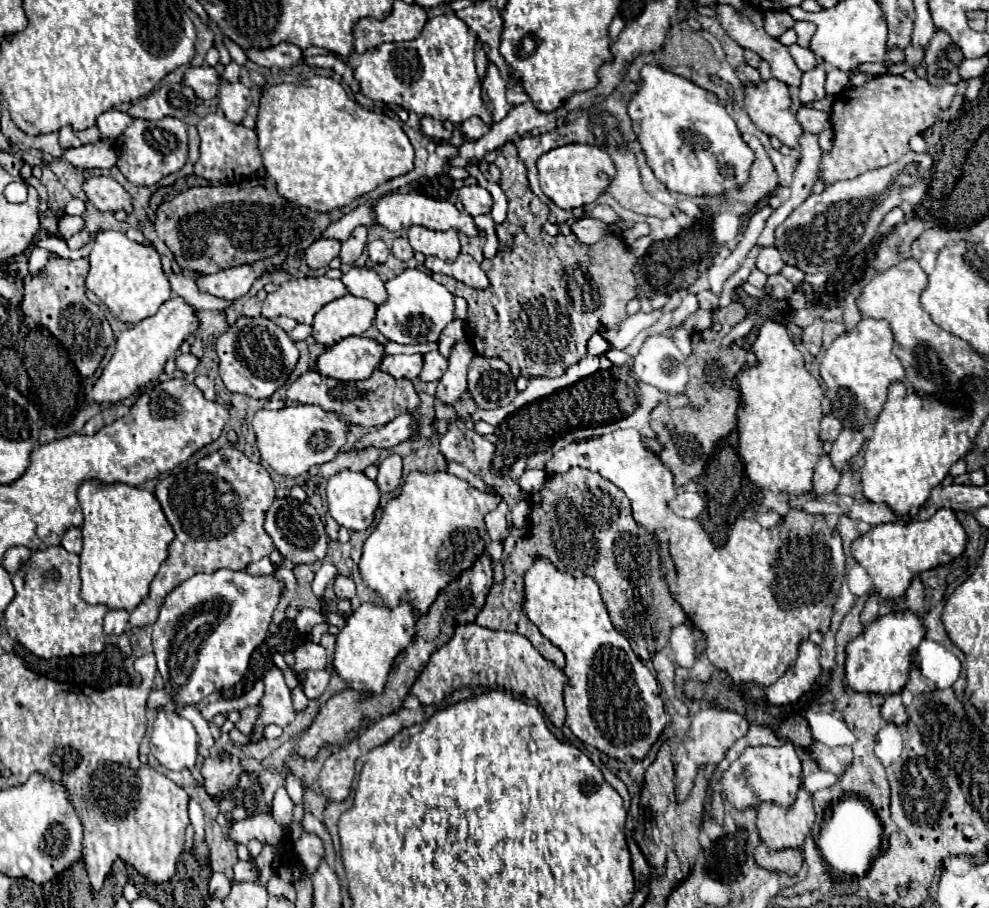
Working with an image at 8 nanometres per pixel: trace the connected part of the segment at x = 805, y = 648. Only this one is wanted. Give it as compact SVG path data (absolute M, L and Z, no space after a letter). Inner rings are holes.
M804 639L798 645L798 657L794 665L766 689L766 697L772 705L788 705L796 703L814 683L820 673L820 647L810 639Z

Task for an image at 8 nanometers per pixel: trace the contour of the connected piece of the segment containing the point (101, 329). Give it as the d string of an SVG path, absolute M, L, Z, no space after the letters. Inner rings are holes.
M52 257L46 267L34 275L24 277L24 299L22 313L28 327L48 329L70 353L76 369L82 377L90 377L100 365L106 347L114 341L110 323L106 321L102 309L86 299L86 279L88 261L86 259L66 259Z

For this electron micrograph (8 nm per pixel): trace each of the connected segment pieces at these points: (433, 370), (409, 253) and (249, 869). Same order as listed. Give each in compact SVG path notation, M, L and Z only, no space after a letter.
M438 349L434 351L428 351L422 355L424 357L424 369L420 373L420 379L422 381L438 381L440 375L446 371L446 359L440 355Z
M398 237L398 239L394 239L392 253L394 253L394 257L398 257L400 261L408 261L408 259L414 257L414 251L412 251L410 241L408 241L406 237Z
M236 861L234 863L234 881L254 881L256 869L250 861Z

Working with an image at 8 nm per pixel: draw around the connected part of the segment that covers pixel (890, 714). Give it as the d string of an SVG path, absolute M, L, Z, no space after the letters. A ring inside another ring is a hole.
M886 695L886 701L882 705L882 717L888 721L888 723L894 723L894 725L904 725L908 721L908 713L906 713L906 707L902 705L902 699L900 695Z

